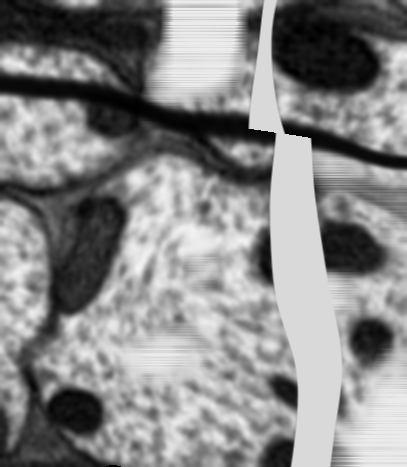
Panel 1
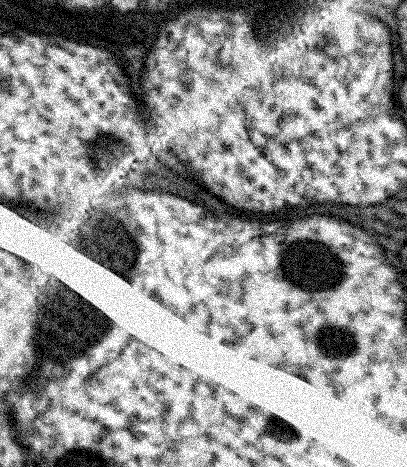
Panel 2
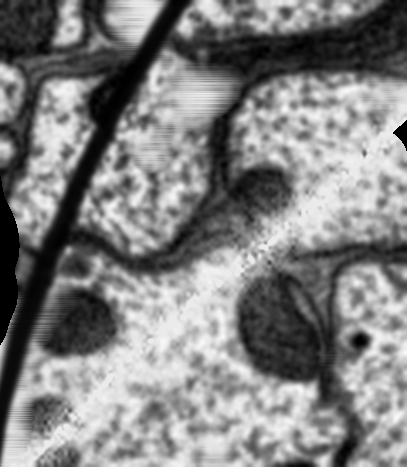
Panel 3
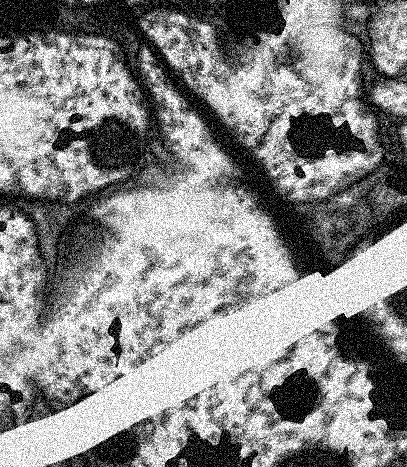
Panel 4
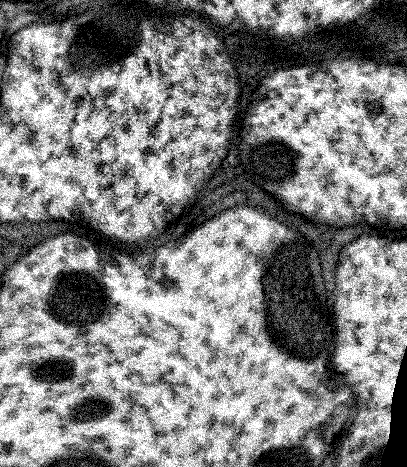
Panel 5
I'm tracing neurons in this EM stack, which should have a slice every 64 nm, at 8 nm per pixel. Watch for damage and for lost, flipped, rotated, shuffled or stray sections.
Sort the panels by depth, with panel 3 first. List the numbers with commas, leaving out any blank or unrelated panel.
3, 1, 5, 2, 4

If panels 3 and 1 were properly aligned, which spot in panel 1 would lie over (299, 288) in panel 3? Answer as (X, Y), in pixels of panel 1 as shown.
(74, 222)

